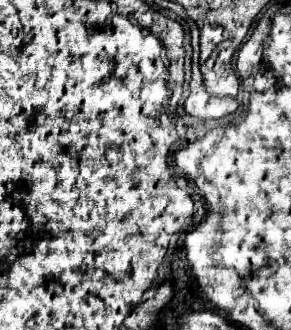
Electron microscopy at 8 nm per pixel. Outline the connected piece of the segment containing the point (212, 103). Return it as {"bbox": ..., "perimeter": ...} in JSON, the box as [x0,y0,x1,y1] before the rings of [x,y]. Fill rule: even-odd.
{"bbox":[184,46,238,120],"perimeter":[[[198,46],[192,58],[192,80],[190,80],[190,96],[184,102],[184,110],[196,118],[212,120],[232,114],[238,108],[238,102],[234,98],[216,98],[210,96],[202,82],[202,72],[198,68]]]}

